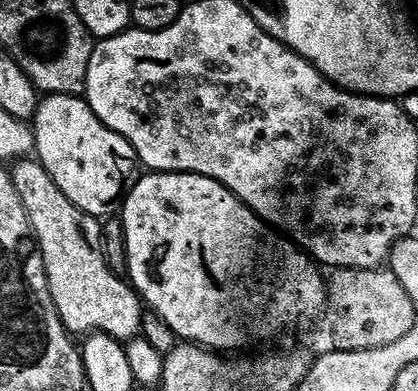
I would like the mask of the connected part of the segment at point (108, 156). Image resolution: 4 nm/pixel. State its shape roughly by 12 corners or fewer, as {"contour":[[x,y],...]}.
{"contour":[[45,93],[35,157],[66,200],[93,216],[138,162],[75,94]]}

